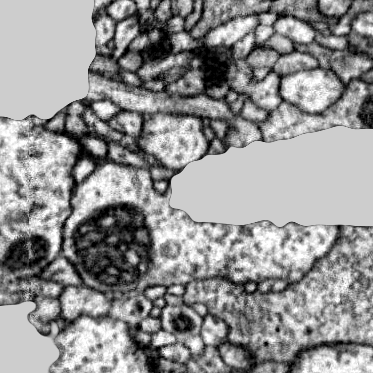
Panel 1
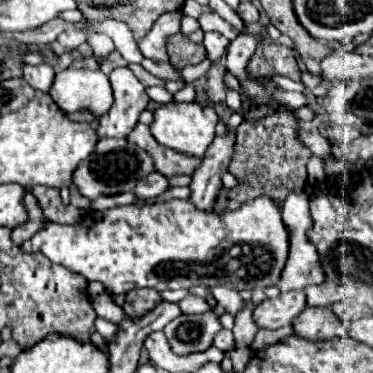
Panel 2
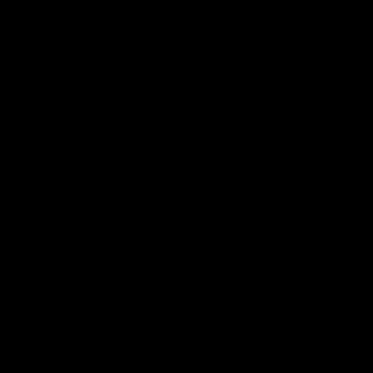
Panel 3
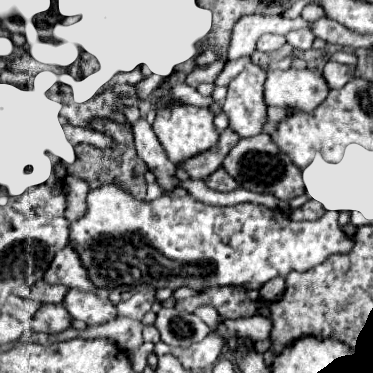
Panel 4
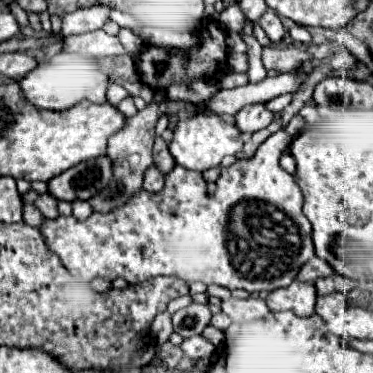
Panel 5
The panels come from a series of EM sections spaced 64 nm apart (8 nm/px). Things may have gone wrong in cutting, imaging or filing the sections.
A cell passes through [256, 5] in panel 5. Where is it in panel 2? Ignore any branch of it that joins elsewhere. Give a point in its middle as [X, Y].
[247, 13]

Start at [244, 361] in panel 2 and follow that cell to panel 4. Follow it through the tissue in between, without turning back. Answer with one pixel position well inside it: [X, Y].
[139, 357]

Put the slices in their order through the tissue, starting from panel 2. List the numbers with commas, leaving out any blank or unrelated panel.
2, 4, 1, 5

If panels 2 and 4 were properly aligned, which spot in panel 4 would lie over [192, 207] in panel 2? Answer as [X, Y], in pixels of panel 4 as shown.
[180, 207]

